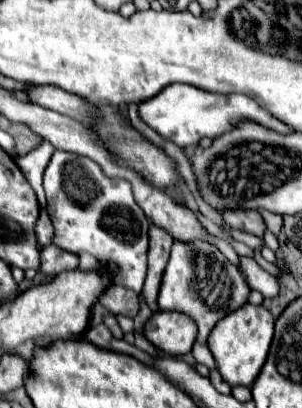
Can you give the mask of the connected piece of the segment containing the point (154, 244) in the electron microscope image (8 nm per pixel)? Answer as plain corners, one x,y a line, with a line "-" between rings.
161,227
149,229
149,269
147,269
147,279
143,287
143,297
147,299
151,311
157,311
157,293
161,285
161,277
169,259
173,239
169,239
167,231
161,231

